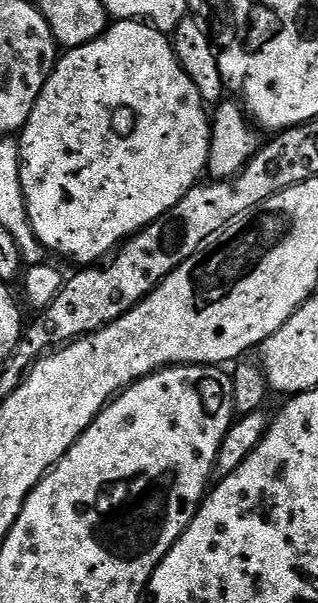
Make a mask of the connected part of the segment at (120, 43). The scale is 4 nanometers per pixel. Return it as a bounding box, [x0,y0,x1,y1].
[19,20,211,266]

